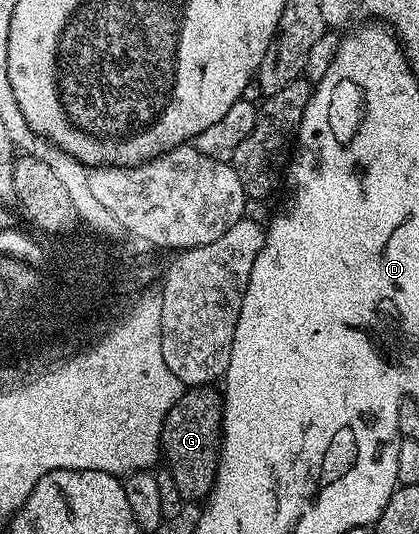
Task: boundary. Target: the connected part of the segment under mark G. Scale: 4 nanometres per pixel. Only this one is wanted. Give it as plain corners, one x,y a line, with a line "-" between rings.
214,386
194,387
189,390
185,397
181,397
171,405
167,414
162,416
163,428
158,428
158,446
163,451
163,459
166,470
170,471
177,489
183,494
184,500
206,500
215,483
215,474
219,464
219,447
223,444
223,400

